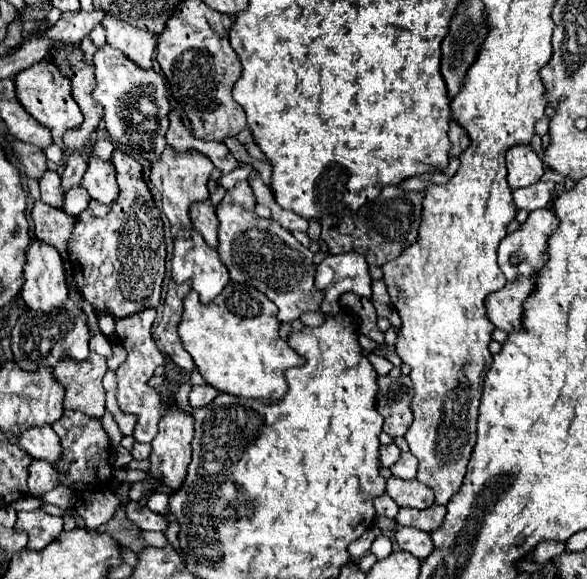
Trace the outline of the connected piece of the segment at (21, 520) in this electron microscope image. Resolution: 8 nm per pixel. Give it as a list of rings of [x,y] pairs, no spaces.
[[[42,509],[36,511],[20,511],[16,519],[16,529],[28,533],[28,549],[44,549],[62,533],[62,517],[54,517],[44,513]]]

